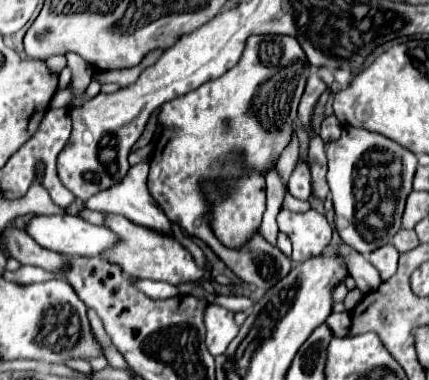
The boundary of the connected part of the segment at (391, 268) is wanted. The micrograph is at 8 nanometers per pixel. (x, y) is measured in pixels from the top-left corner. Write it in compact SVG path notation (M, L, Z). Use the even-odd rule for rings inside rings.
M385 245L385 247L379 247L377 251L371 253L369 261L373 263L373 267L379 271L381 279L387 281L395 271L397 271L397 259L399 259L399 253L395 251L393 245Z

